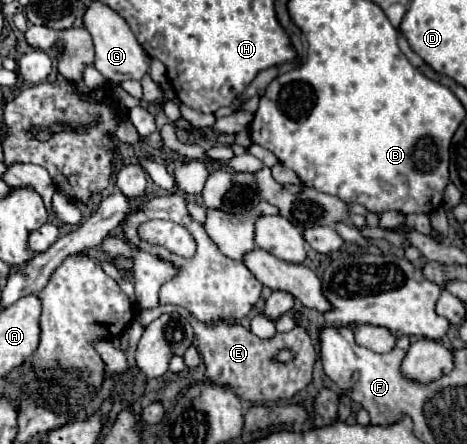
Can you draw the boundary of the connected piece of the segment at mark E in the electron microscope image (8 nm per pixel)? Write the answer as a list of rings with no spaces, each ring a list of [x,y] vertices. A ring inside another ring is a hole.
[[[158,305],[152,309],[141,312],[139,323],[143,328],[164,313],[179,313],[185,315],[199,339],[199,353],[207,365],[207,375],[215,383],[229,383],[235,387],[237,395],[241,399],[253,401],[253,403],[267,403],[267,401],[279,401],[279,399],[291,399],[297,391],[307,387],[313,381],[313,343],[303,325],[297,321],[293,331],[289,333],[275,333],[271,339],[259,339],[253,335],[249,329],[237,323],[225,323],[225,319],[213,321],[213,323],[203,323],[195,319],[187,309],[177,307],[177,305]],[[279,345],[289,345],[295,351],[293,363],[273,363],[271,357],[277,353]]]

